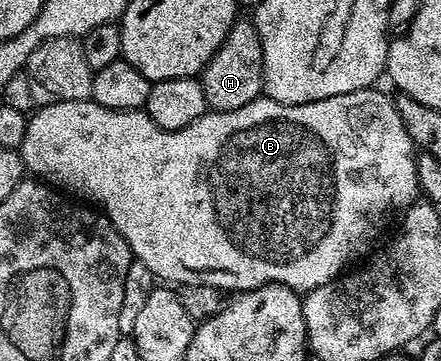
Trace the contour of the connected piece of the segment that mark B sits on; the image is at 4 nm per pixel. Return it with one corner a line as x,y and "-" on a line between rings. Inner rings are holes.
375,86
362,88
353,94
337,94
333,98
325,98
324,100
309,102
308,104
282,104
276,100
258,98
249,102
248,105
241,106
240,109
229,110
228,113
208,110
201,118
197,118
197,122
189,122
189,126
185,126
181,130
161,130
157,126
157,122
153,122
153,118
147,116
146,111
126,112
125,110
109,110
93,99
78,100
77,102
53,102
52,104
36,107
34,109
36,112
34,113
32,111
30,115
28,115
25,142
21,149
23,167
32,177
38,178
52,186
58,185
60,189
66,190
68,193
88,192
88,194
96,200
94,203
98,205
103,215
111,219
112,226
125,237
127,244
131,247
132,257
141,261
145,266
149,266
149,270
153,275
168,285
182,286
185,284
200,284
201,286
213,286
227,294
234,294
236,292
248,292
249,290
260,288
266,284
284,284
286,288
292,288
297,293
306,294
317,286
325,286
330,280
336,279
336,277
348,267
348,265
346,266
347,259
349,259
350,256
357,255
358,252
366,246
367,239
370,238
371,231
374,230
375,224
382,222
383,212
391,212
394,208
406,210
410,208
412,204
416,203
417,197
420,195
418,166
416,164
416,146
405,130
405,122
401,122
401,114
397,114
394,99
392,99
390,95
387,97
385,93
378,92
377,89
378,87

